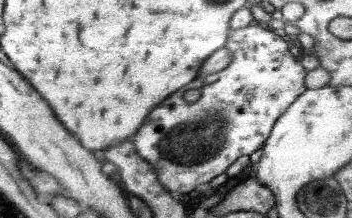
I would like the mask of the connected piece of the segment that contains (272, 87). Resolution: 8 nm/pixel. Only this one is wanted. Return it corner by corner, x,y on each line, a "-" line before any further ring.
260,25
231,29
225,47
232,62
216,74
198,75
191,84
201,92
198,100
188,102
184,94
174,92
164,100
164,106
160,104
148,114
134,136
136,152
154,167
160,184
178,196
206,188
212,178
224,174
237,158
256,152
266,142
276,119
307,89
307,70
291,52
289,42
271,30

